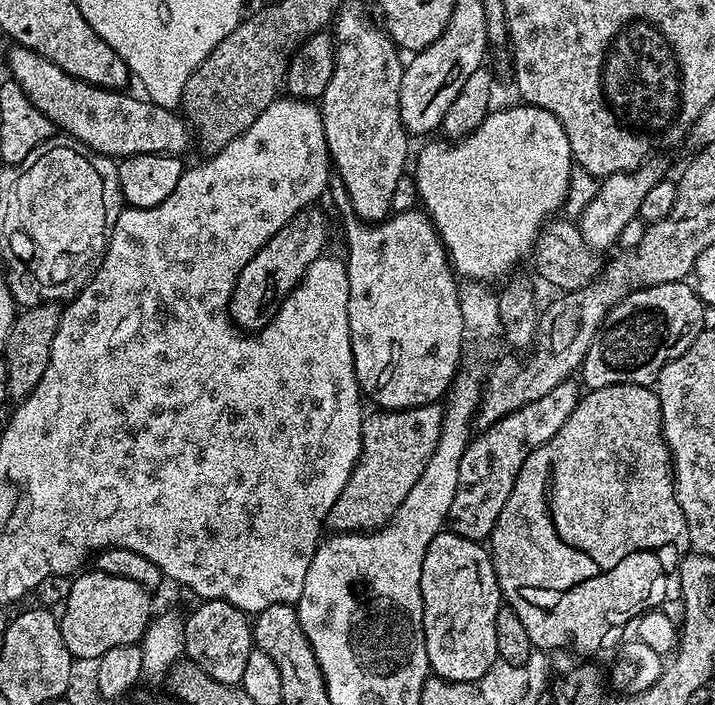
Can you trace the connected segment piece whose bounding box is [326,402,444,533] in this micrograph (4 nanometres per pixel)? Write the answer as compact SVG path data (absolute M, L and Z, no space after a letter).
M423 404L417 408L376 410L365 415L362 426L360 461L354 466L338 502L330 510L327 527L341 532L379 530L396 511L398 506L414 490L414 482L422 478L422 470L430 462L442 434L444 405Z

